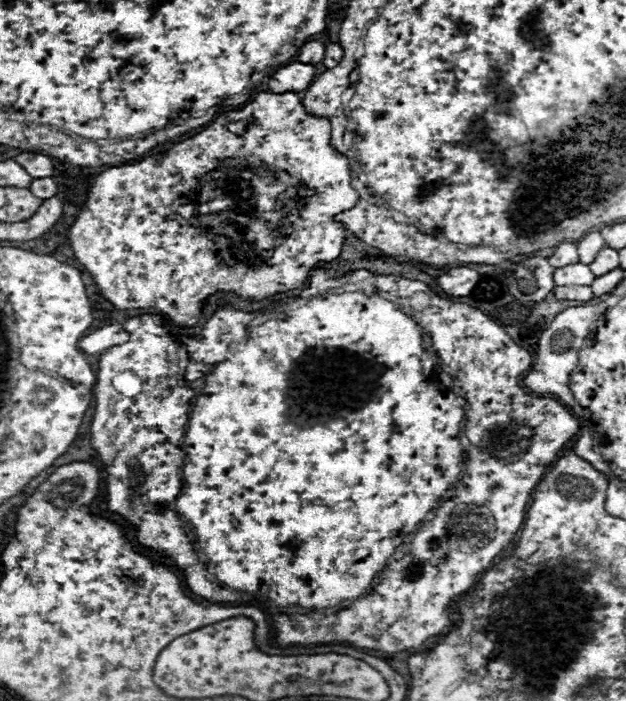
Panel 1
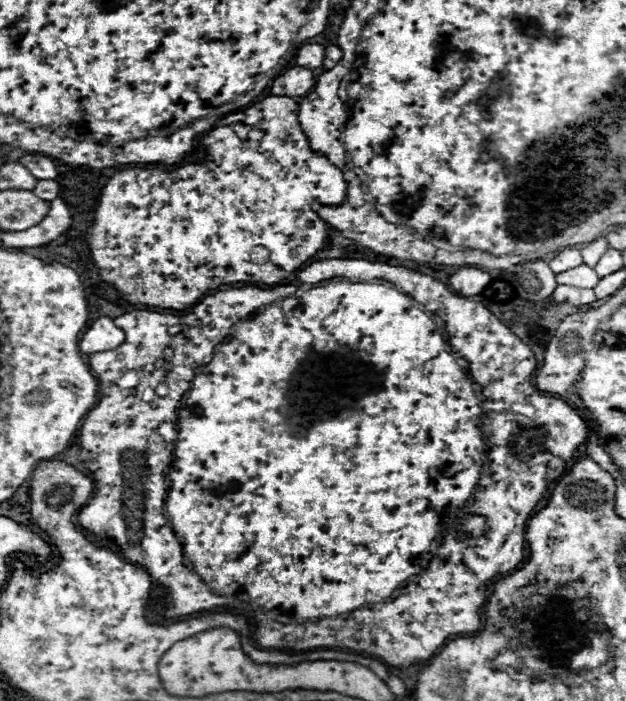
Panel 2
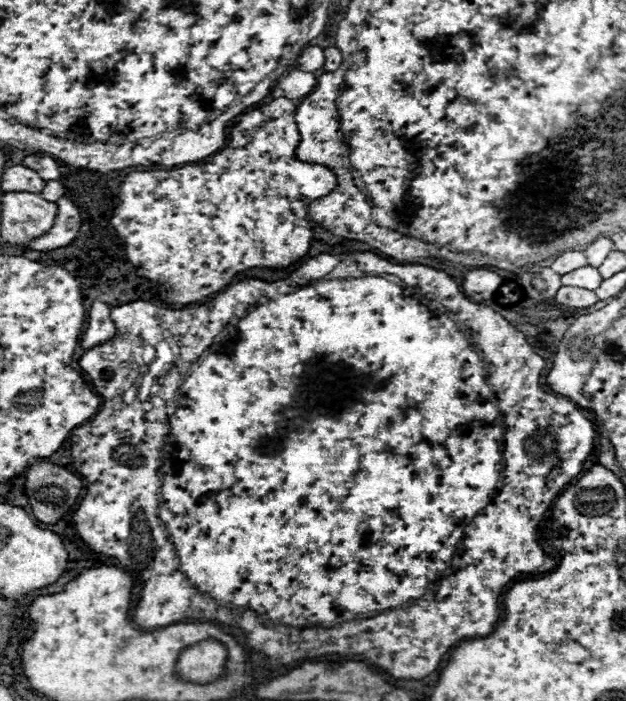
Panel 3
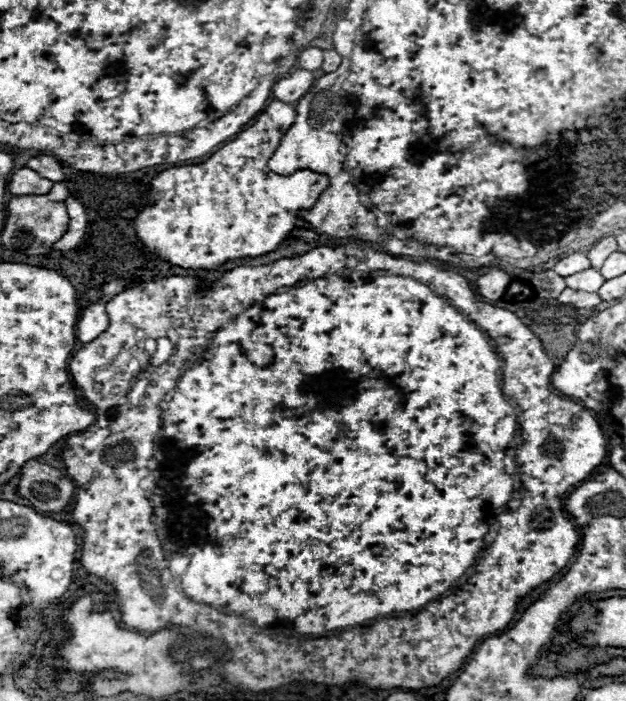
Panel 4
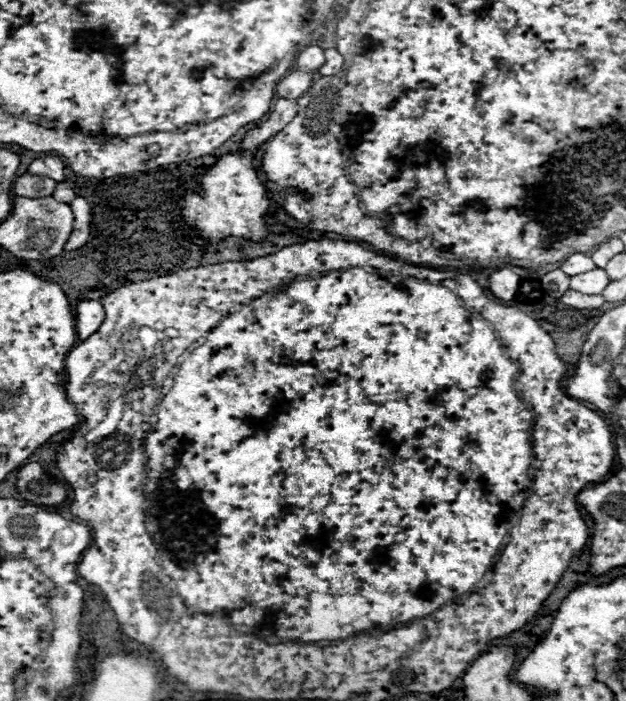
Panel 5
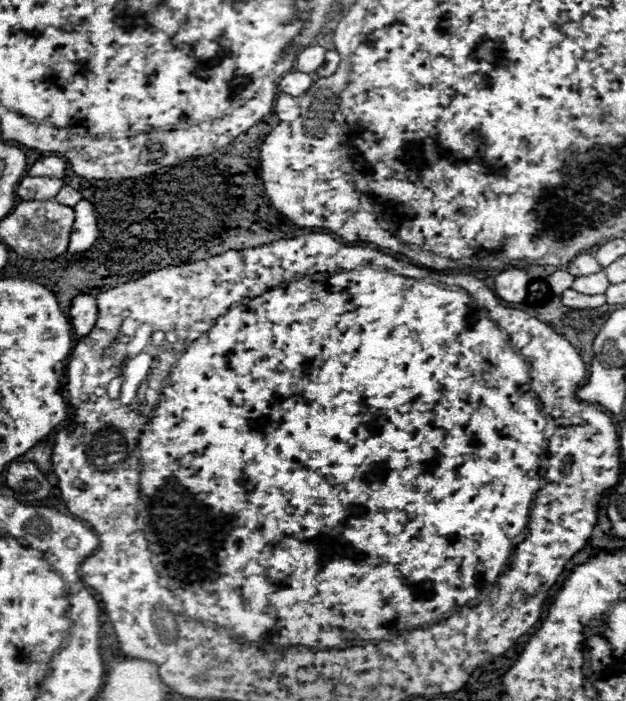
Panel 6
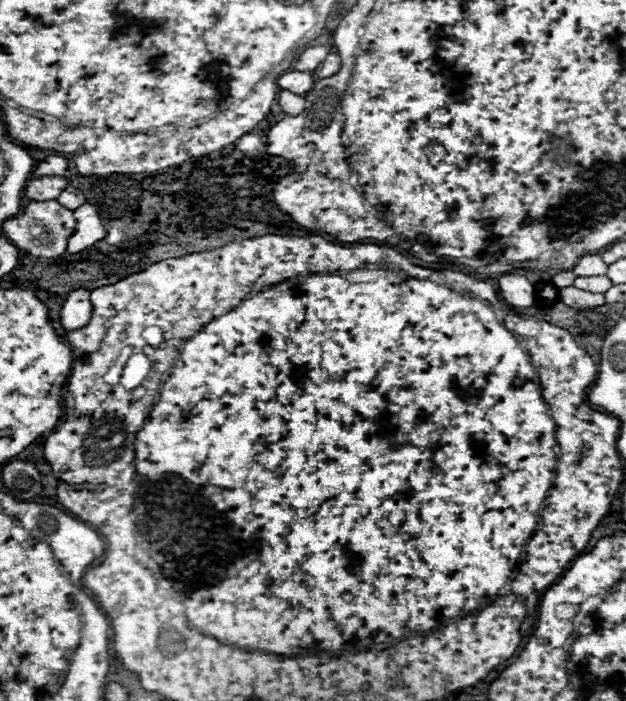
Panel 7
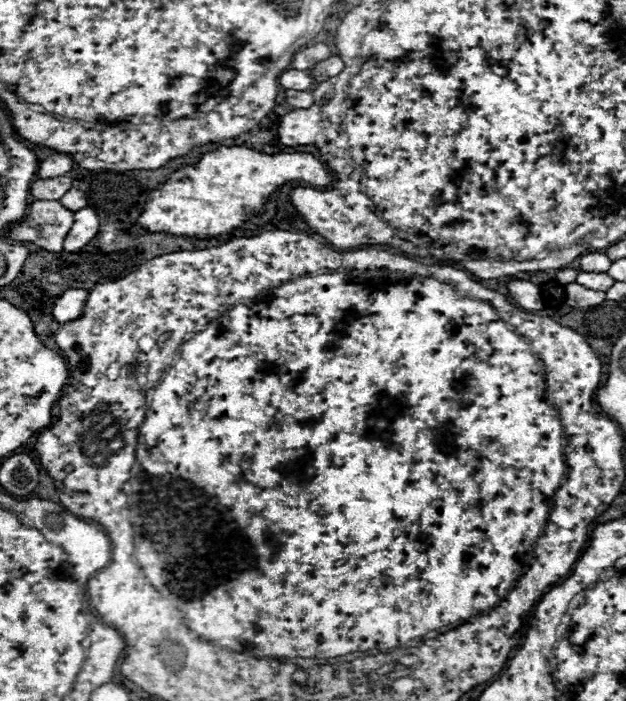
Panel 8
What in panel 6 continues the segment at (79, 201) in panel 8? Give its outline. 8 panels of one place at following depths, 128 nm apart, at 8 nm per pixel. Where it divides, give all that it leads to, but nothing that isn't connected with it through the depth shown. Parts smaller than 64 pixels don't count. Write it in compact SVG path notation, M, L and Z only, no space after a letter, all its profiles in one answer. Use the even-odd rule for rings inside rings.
M64 184L64 188L60 188L60 192L56 194L56 202L60 202L60 204L64 204L64 206L70 206L70 208L74 208L74 204L78 202L82 198L82 194L78 192L78 190L74 190L72 186L68 186L68 184Z

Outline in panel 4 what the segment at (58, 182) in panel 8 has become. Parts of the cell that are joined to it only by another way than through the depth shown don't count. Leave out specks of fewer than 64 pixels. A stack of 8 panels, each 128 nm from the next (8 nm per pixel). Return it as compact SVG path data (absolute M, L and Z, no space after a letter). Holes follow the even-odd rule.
M20 168L8 178L8 192L14 196L24 194L48 194L52 188L52 182L42 178L38 172L30 168Z

